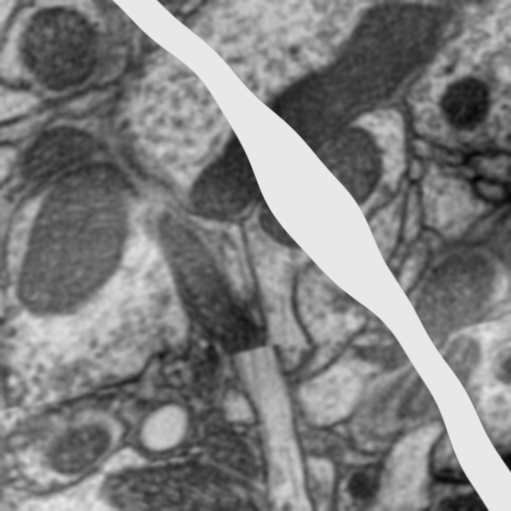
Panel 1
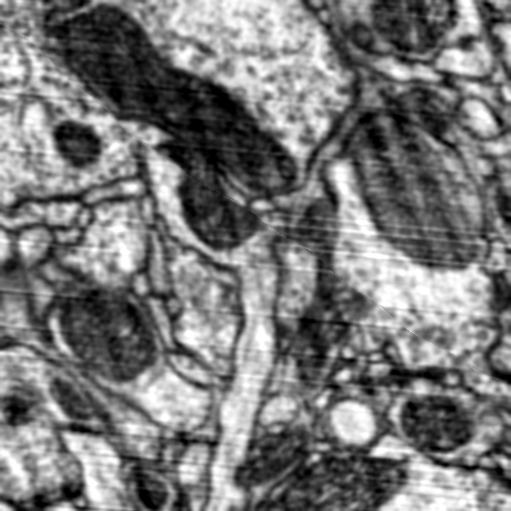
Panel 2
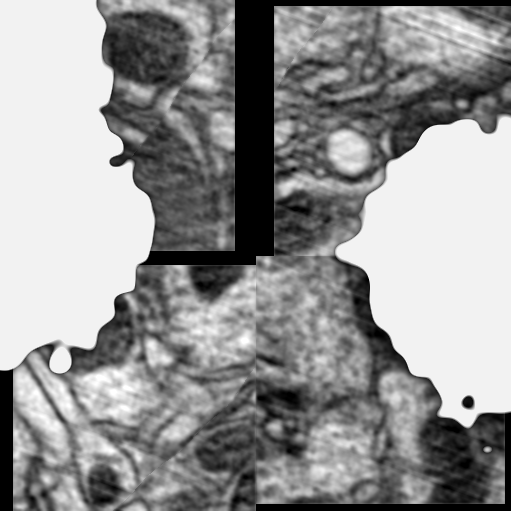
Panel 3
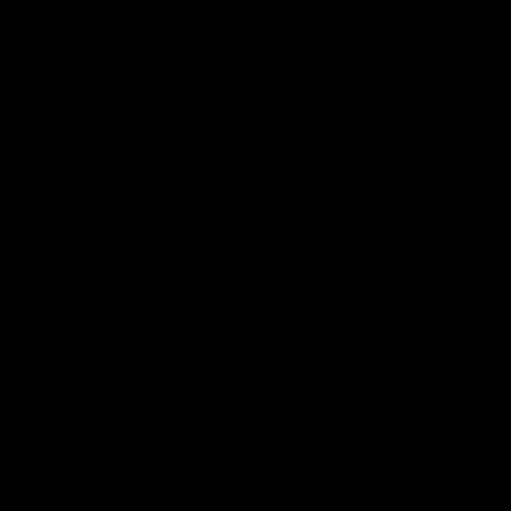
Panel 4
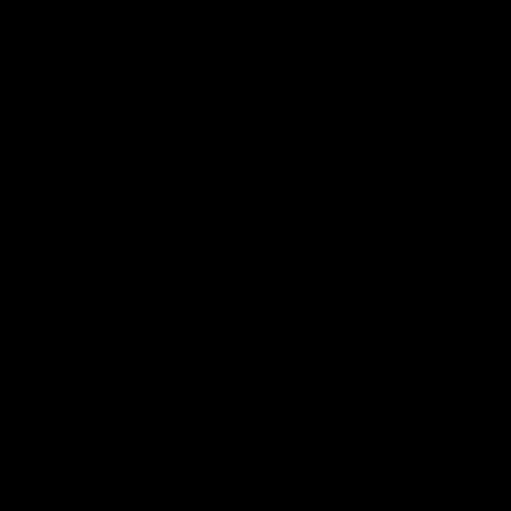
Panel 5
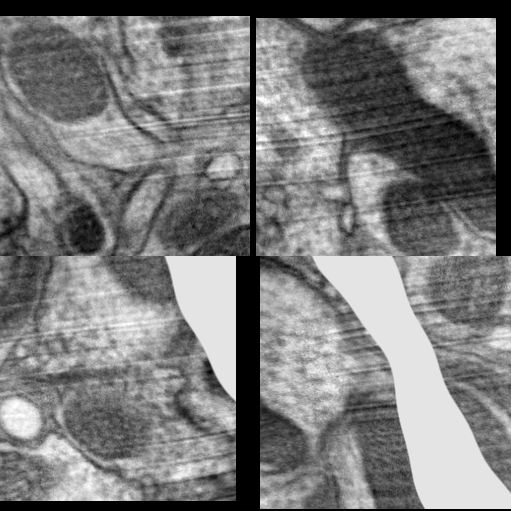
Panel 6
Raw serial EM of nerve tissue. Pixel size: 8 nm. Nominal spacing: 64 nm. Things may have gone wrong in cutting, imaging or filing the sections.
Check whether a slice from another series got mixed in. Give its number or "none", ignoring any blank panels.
none

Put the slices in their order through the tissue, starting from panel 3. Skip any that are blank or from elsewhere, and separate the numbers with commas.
3, 6, 2, 1

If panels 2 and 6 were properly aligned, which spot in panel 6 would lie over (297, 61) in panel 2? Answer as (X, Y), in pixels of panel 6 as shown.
(309, 346)

